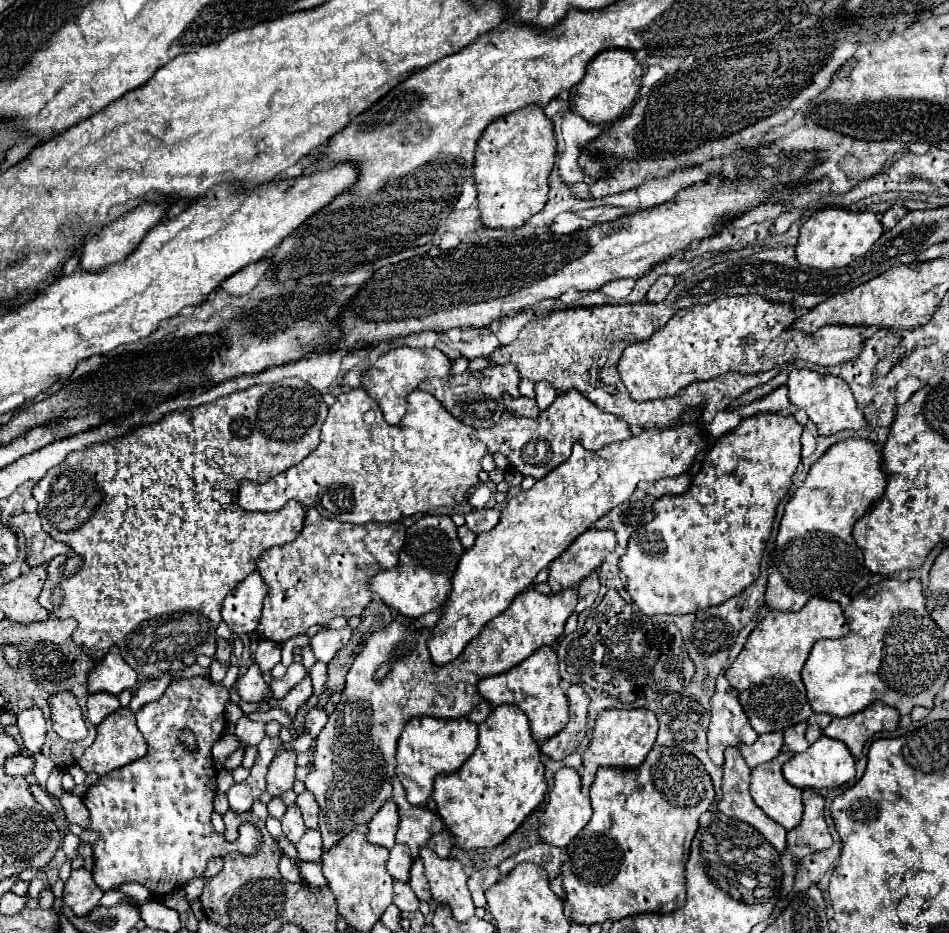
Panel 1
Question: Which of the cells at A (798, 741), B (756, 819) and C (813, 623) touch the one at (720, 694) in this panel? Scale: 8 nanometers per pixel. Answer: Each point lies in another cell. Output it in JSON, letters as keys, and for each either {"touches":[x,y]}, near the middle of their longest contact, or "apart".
{"A":"apart","B":{"touches":[723,753]},"C":{"touches":[740,704]}}

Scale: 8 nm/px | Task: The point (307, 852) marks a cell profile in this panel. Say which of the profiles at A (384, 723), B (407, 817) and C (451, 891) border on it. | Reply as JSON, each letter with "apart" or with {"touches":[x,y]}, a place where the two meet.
{"A":{"touches":[321,839]},"B":"apart","C":"apart"}

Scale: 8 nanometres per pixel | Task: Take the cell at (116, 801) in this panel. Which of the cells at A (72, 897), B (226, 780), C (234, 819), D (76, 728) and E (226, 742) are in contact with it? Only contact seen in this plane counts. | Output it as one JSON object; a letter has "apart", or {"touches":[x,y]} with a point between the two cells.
{"A":{"touches":[96,882]},"B":{"touches":[216,781]},"C":{"touches":[226,839]},"D":"apart","E":{"touches":[212,746]}}

